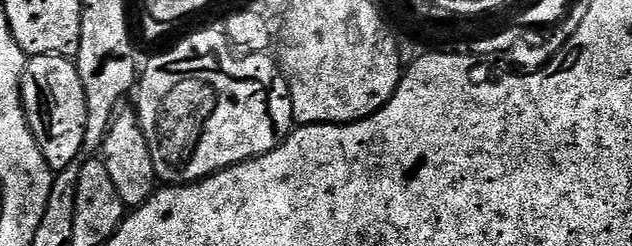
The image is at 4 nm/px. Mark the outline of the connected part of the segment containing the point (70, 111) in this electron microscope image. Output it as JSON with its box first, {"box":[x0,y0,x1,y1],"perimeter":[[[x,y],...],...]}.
{"box":[20,56,87,173],"perimeter":[[[34,56],[25,63],[24,77],[20,83],[20,97],[30,130],[38,142],[38,150],[52,167],[53,173],[70,168],[81,159],[84,152],[84,135],[87,132],[87,98],[77,65],[66,56]]]}

